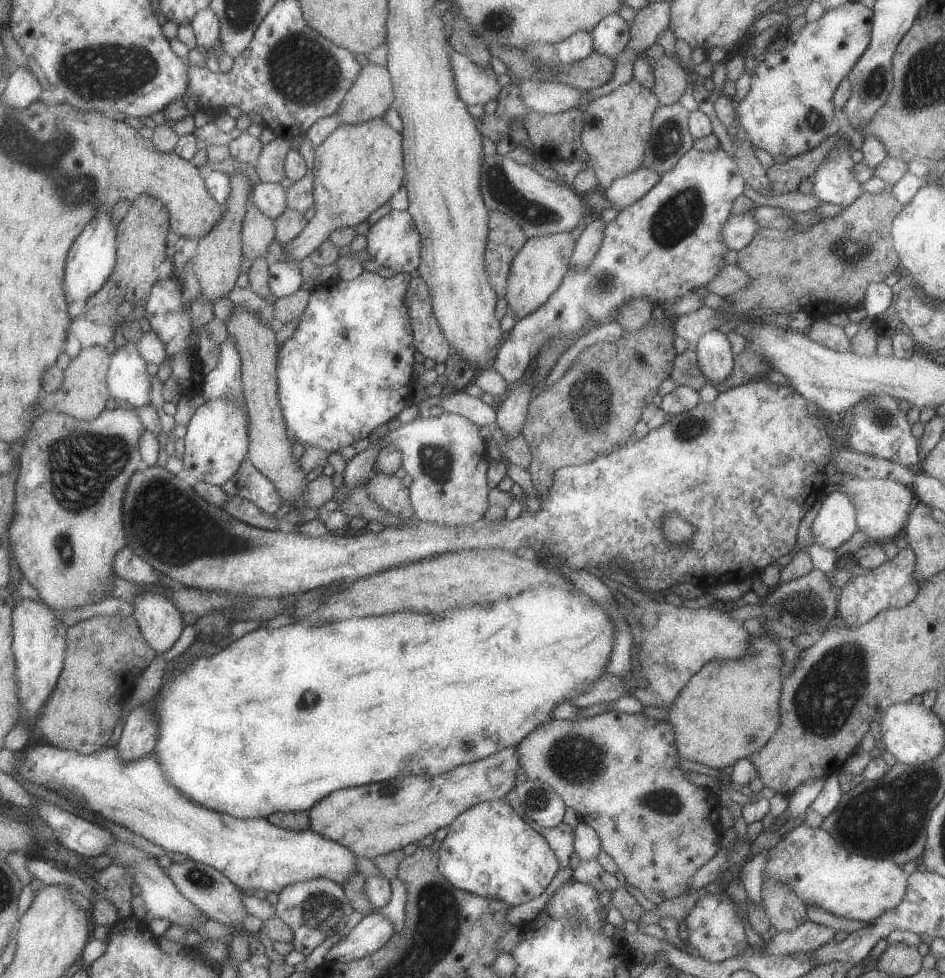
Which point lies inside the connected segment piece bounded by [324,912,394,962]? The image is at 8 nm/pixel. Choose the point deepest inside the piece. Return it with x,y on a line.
372,931

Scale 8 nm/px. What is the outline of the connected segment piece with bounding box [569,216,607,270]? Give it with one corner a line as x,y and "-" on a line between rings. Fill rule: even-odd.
599,216
591,218
586,223
579,238
574,242
569,265
577,270
587,266
587,263
595,256
599,246
601,246
606,224

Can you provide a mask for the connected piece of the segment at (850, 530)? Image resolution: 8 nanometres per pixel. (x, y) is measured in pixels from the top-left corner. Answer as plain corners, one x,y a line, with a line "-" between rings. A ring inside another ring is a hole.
843,491
822,495
817,507
812,523
814,543
834,550
858,530
855,507

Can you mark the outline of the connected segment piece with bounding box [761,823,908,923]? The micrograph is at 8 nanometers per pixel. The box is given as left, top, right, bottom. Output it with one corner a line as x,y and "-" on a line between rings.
801,823
794,826
774,847
769,850
768,862
762,872
763,881
771,877
784,882
791,890
800,896
805,906
815,904
827,912
859,922
871,922
886,910
895,908
905,894
908,875
898,865
889,859
881,857
864,857
847,852
834,838
819,827
814,829

